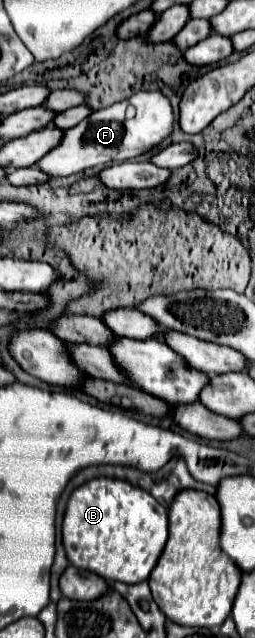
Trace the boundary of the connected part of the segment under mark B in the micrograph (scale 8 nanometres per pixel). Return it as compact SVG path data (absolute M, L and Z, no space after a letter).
M98 477L80 485L68 499L62 539L68 561L104 577L108 583L142 583L156 567L168 541L168 509L150 493L126 481Z

